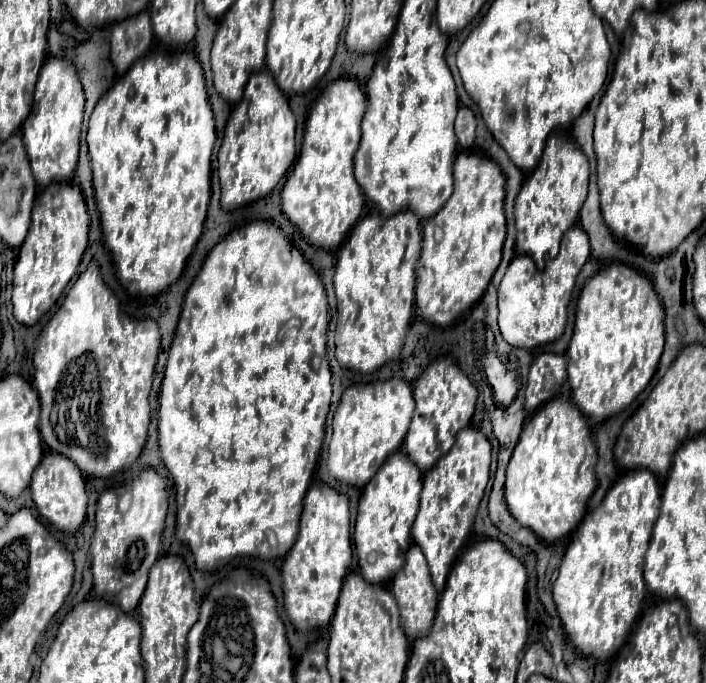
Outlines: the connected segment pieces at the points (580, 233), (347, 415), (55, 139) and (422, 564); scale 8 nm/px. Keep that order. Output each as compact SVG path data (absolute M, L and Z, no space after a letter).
M575 224L565 232L557 258L551 260L543 270L539 270L535 260L527 254L511 260L499 286L499 330L507 344L531 350L539 344L553 342L563 334L575 278L589 256L591 248L587 232Z
M389 378L369 384L349 386L339 400L333 414L333 438L329 444L327 470L339 482L347 482L363 488L371 476L379 470L379 464L397 452L407 434L411 416L415 412L415 402L411 396L411 384L407 380Z
M47 56L39 72L31 114L27 116L21 128L23 144L31 160L33 176L39 186L45 188L55 180L73 178L73 172L77 166L77 154L79 154L83 108L85 108L85 94L83 94L83 86L79 82L75 64L67 58Z
M411 544L411 548L405 554L405 564L395 572L395 576L391 580L391 592L397 600L401 624L405 628L405 634L409 636L409 640L423 636L423 632L429 632L431 620L435 618L435 608L437 608L437 590L431 582L431 576L427 570L427 560L417 544Z

